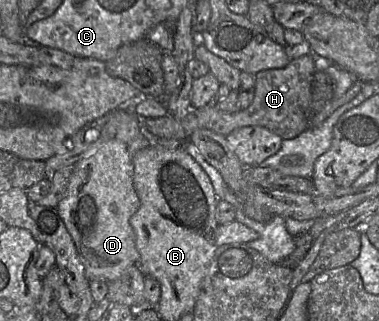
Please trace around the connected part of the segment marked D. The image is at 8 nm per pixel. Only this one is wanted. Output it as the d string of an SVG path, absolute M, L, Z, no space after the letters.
M124 106L111 111L98 140L80 154L80 159L73 165L67 191L56 208L74 241L89 281L100 279L110 282L122 276L131 266L139 265L140 255L130 224L131 216L140 207L140 199L133 184L133 156L152 143L152 138L143 126L143 119L133 109Z

